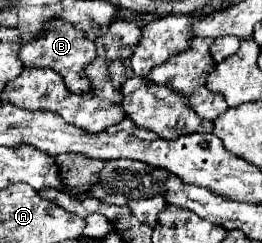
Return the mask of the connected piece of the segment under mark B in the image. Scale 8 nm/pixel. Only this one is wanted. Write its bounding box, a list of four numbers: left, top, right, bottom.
[19,18,97,94]

